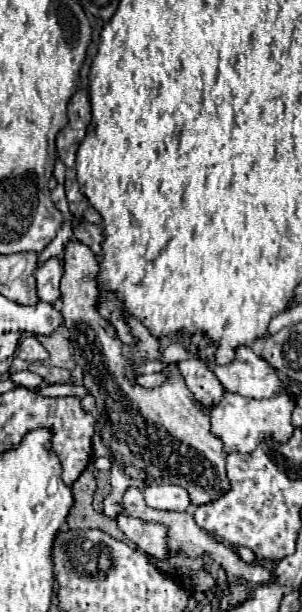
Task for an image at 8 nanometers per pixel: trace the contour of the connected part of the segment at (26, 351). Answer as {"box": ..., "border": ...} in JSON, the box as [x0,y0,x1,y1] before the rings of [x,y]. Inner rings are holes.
{"box":[18,335,48,363],"border":[[[30,335],[26,339],[22,339],[20,349],[18,349],[18,357],[32,363],[32,361],[46,361],[48,359],[48,351],[42,347],[42,343]]]}

